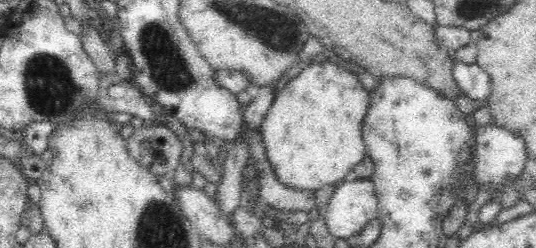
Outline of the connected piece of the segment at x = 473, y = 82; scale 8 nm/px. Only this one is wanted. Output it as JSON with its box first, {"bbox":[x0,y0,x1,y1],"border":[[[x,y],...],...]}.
{"bbox":[452,60,490,101],"border":[[[454,60],[452,74],[460,92],[468,99],[483,101],[490,95],[490,77],[477,63],[467,64]]]}

